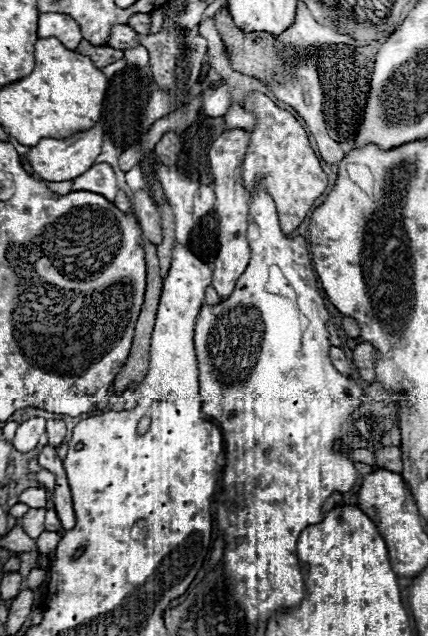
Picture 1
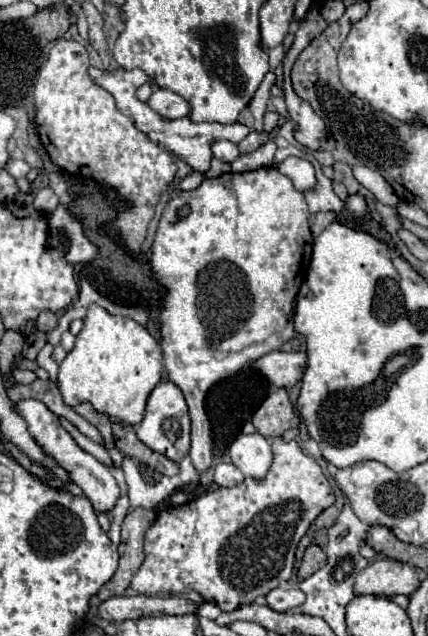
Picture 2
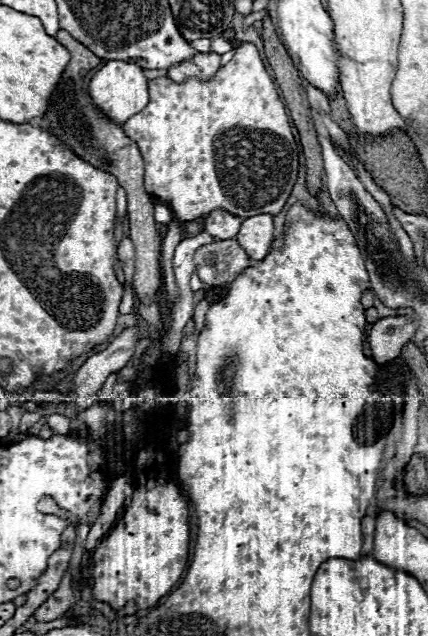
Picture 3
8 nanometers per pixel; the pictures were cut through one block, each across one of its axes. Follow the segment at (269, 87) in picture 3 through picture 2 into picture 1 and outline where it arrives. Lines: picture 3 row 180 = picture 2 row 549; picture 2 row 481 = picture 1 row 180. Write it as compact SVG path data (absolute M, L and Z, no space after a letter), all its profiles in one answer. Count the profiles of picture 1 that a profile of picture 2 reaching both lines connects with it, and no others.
M250 92L244 106L258 116L258 126L250 130L250 148L242 164L244 186L246 190L254 190L256 182L260 182L266 188L276 202L282 232L290 234L302 224L314 200L322 196L328 178L308 142L308 134L290 112L278 108L268 96L258 92Z

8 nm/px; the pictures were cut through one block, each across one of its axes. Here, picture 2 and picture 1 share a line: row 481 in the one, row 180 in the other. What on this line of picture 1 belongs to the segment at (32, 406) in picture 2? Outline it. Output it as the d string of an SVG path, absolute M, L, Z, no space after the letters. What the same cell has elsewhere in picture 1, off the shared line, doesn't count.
M94 164L82 176L72 180L72 190L74 192L76 190L86 190L86 192L92 190L94 194L100 194L100 196L108 198L110 202L114 202L118 186L116 186L114 172L108 164Z

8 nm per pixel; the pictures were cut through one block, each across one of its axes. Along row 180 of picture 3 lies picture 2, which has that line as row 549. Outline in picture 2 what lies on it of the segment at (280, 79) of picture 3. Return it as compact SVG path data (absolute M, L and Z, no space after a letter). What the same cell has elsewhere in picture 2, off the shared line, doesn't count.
M310 544L304 552L304 558L302 558L302 564L300 564L300 570L298 570L298 578L304 580L304 578L312 576L316 570L320 570L320 566L324 566L324 562L326 562L324 550L316 544Z

